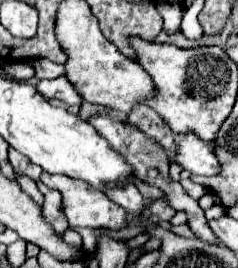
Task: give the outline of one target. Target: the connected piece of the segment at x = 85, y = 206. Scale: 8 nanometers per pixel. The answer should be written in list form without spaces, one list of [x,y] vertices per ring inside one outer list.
[[[42,172],[40,180],[62,194],[64,212],[72,228],[88,226],[88,228],[106,228],[106,230],[120,230],[126,228],[126,214],[116,206],[106,194],[96,190],[88,190],[78,180],[64,178],[60,174]]]

